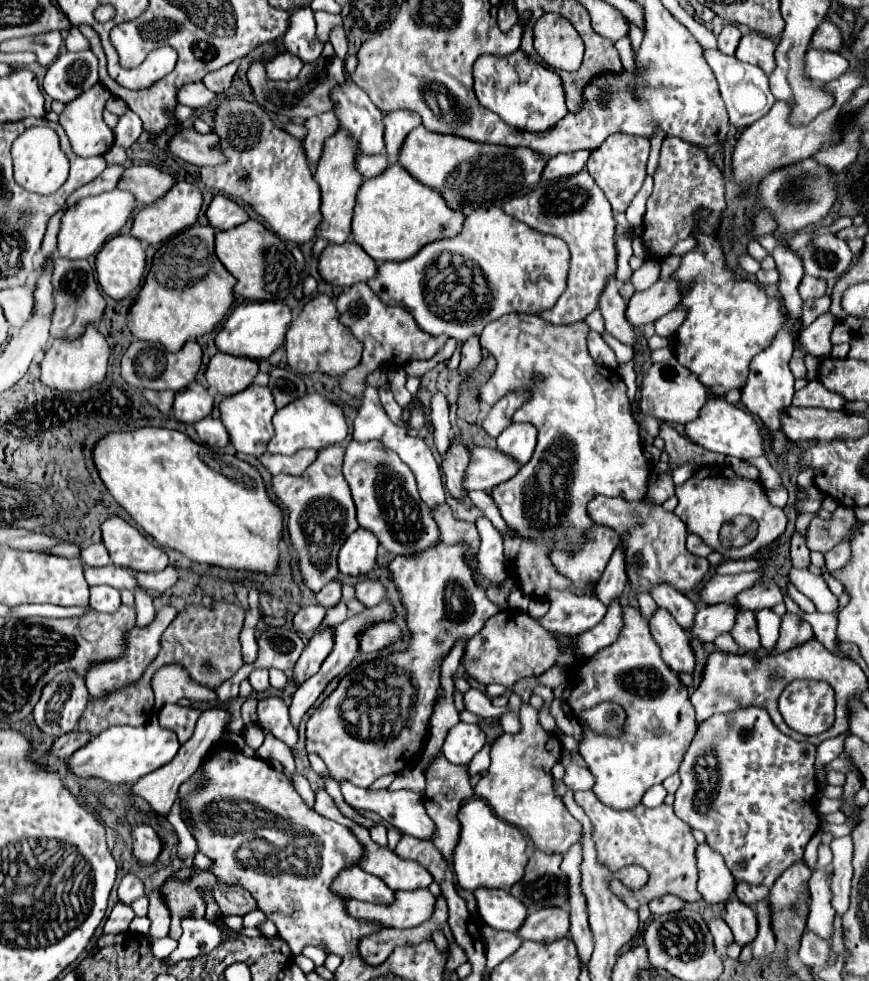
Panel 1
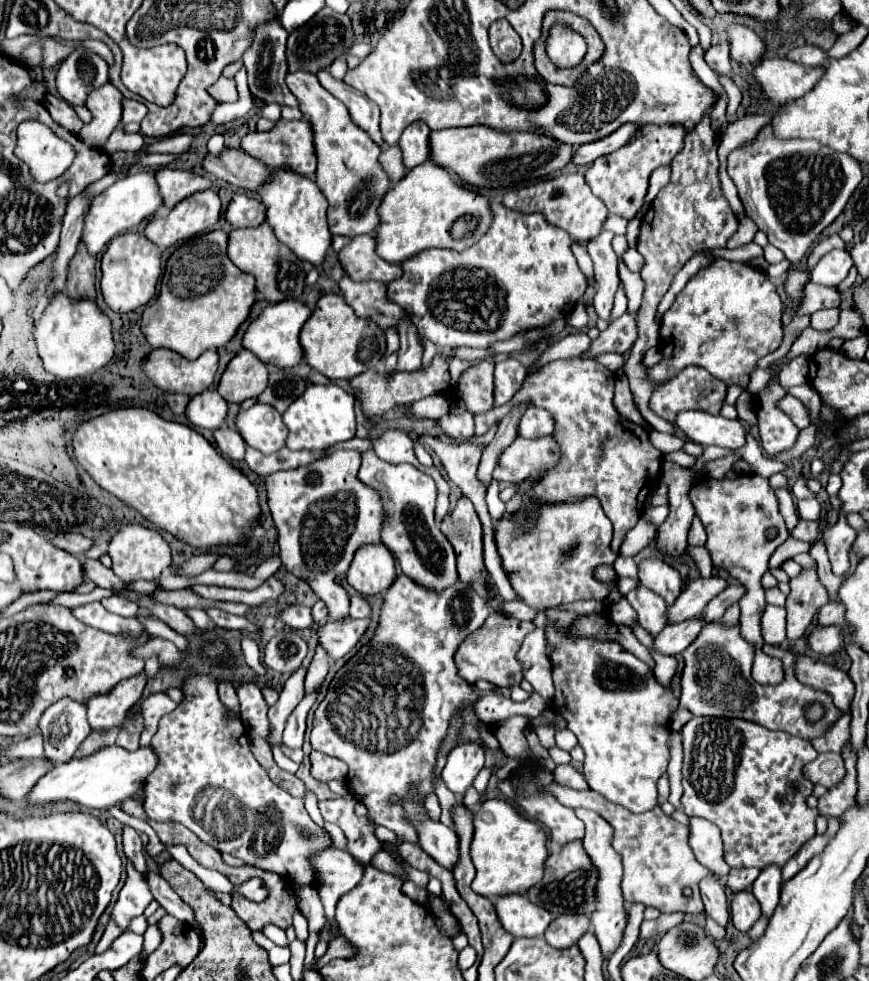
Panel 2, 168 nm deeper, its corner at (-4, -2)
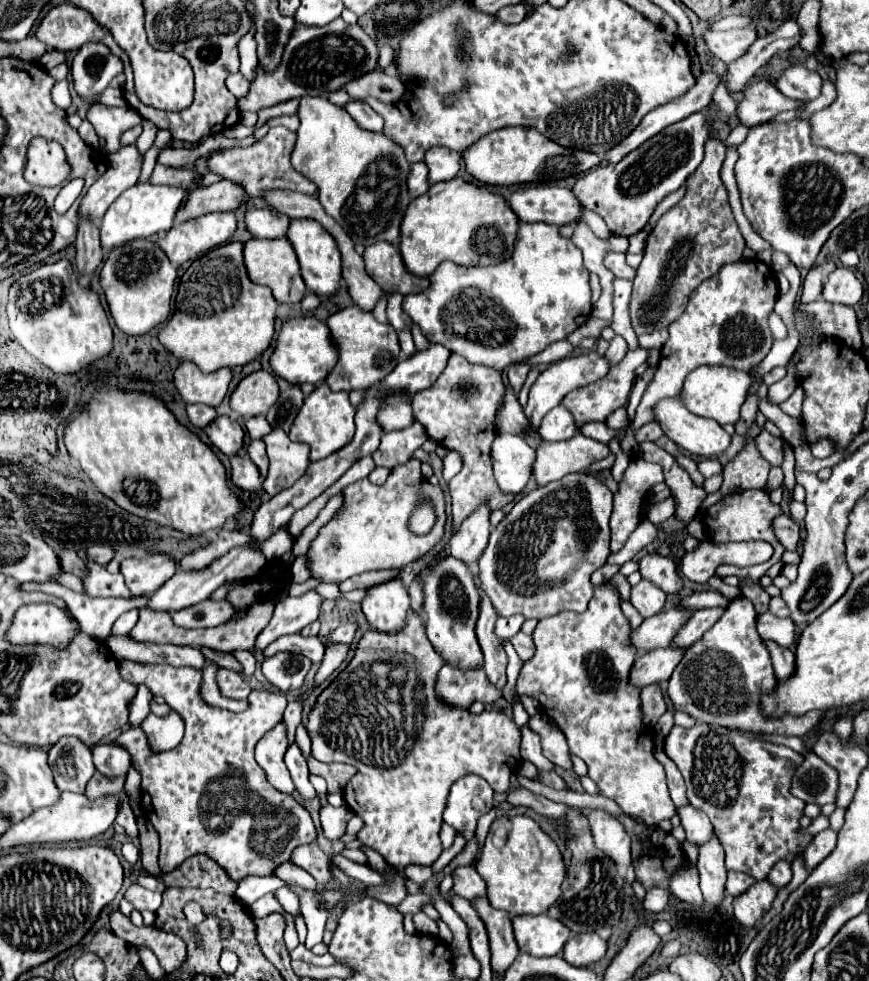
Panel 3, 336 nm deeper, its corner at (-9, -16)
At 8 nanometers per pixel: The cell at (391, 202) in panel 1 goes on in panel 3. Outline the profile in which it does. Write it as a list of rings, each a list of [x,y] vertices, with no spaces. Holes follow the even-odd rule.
[[[453,178],[431,184],[423,196],[409,204],[401,220],[399,250],[407,272],[415,276],[429,276],[443,260],[461,266],[491,266],[509,258],[517,226],[517,216],[501,196]]]

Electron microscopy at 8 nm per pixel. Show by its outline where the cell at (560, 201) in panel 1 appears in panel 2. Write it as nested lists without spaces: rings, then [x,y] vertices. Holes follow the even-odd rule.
[[[578,172],[560,174],[556,178],[540,180],[536,184],[526,186],[526,188],[510,190],[510,192],[504,194],[502,204],[510,210],[518,210],[518,212],[524,212],[524,214],[542,212],[550,224],[566,230],[574,240],[580,240],[584,244],[602,230],[602,222],[608,216],[608,210],[606,210],[604,202],[590,192],[584,176],[578,174]]]

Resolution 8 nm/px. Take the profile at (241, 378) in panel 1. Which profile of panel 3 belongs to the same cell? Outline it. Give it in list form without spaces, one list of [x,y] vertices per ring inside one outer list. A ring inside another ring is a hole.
[[[257,370],[245,376],[229,398],[229,406],[243,418],[265,414],[277,400],[279,386],[271,372]]]

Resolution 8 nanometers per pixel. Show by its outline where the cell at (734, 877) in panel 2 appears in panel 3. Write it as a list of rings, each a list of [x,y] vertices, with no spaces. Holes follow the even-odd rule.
[[[729,872],[727,884],[725,884],[725,892],[731,894],[731,896],[741,896],[753,884],[755,884],[755,880],[751,876],[745,876],[743,872]]]

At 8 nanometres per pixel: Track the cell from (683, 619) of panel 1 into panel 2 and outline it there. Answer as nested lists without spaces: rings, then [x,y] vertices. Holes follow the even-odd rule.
[[[656,556],[644,558],[638,564],[638,580],[642,586],[660,594],[666,600],[666,604],[672,604],[682,590],[682,580],[678,570],[664,558]]]

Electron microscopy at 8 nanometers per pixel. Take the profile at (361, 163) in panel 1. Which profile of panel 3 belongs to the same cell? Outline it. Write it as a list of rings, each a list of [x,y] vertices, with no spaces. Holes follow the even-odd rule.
[[[417,162],[411,166],[411,172],[407,176],[407,188],[409,188],[409,196],[411,200],[421,196],[427,188],[429,188],[429,182],[427,182],[427,168],[423,162]]]

